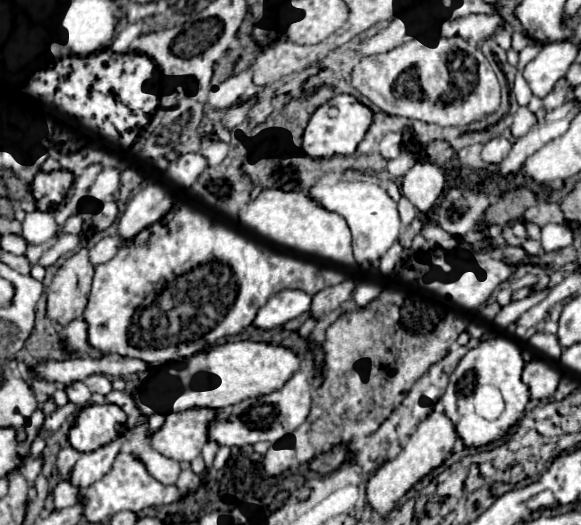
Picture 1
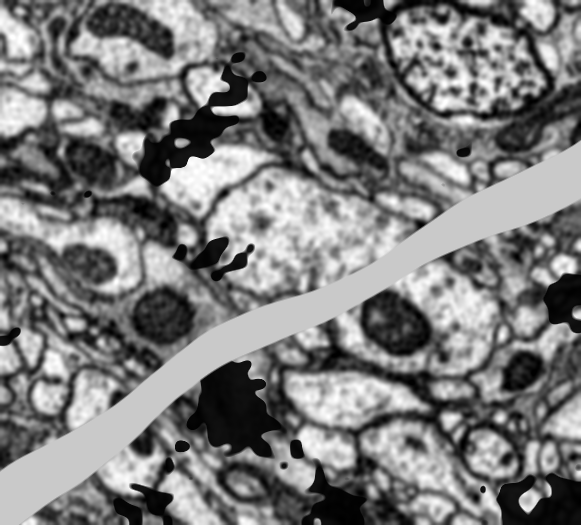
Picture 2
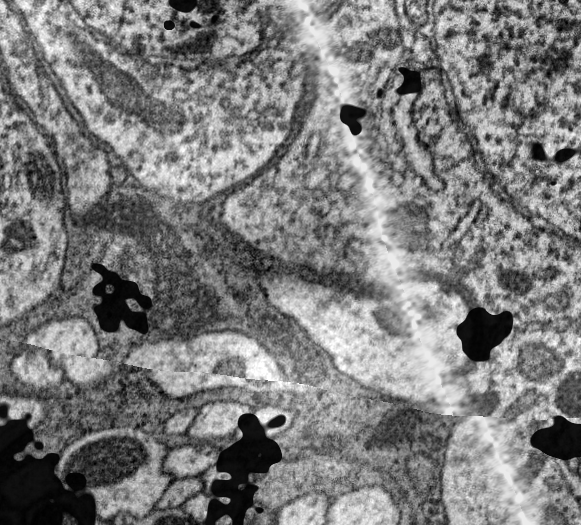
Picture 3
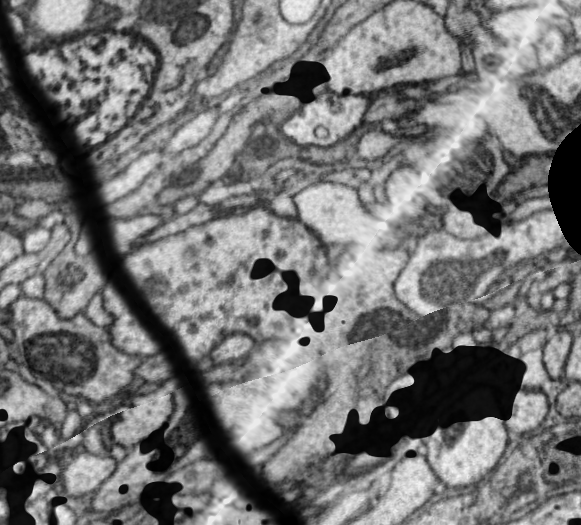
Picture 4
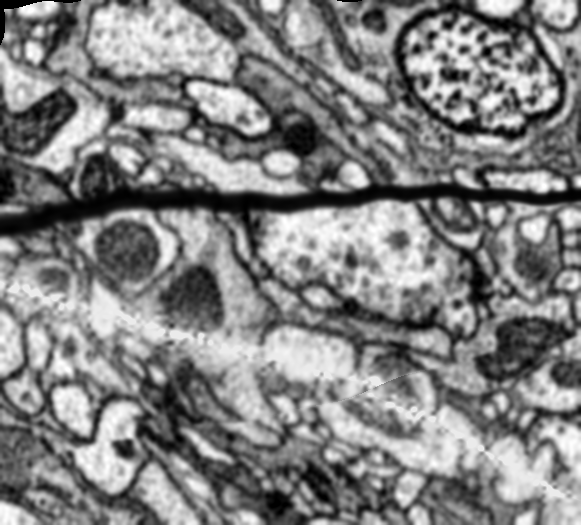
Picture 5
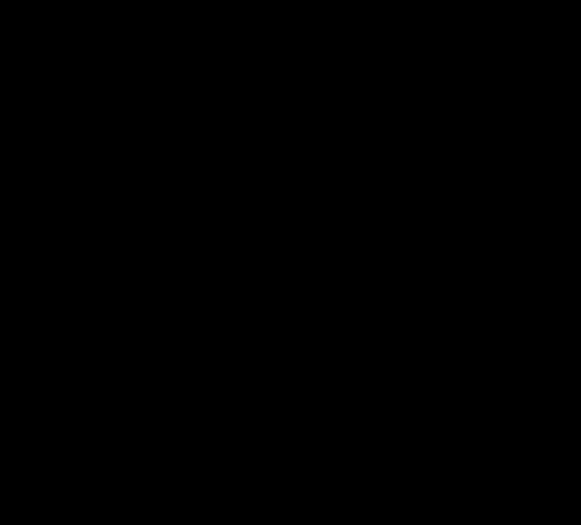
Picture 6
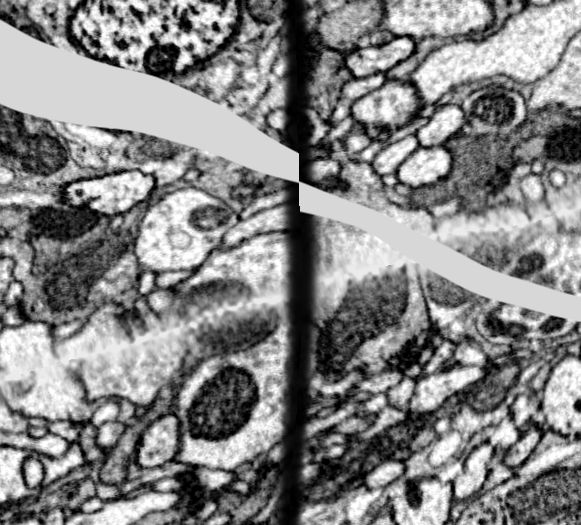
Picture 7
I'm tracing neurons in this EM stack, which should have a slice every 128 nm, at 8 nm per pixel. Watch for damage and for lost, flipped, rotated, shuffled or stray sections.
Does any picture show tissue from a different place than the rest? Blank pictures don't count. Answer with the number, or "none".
3

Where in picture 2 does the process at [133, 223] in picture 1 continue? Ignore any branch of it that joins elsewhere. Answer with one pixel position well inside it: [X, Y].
[415, 209]

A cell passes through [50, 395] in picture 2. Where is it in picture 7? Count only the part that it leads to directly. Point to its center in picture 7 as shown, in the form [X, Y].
[475, 474]

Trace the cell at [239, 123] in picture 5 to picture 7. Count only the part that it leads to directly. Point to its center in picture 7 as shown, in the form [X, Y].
[365, 62]

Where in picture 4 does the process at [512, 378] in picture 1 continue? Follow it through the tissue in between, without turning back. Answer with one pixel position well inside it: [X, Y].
[467, 443]

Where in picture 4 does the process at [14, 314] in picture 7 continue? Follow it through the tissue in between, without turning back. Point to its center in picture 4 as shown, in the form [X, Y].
[34, 287]

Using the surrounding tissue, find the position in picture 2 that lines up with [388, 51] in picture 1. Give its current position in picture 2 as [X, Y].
[177, 27]

